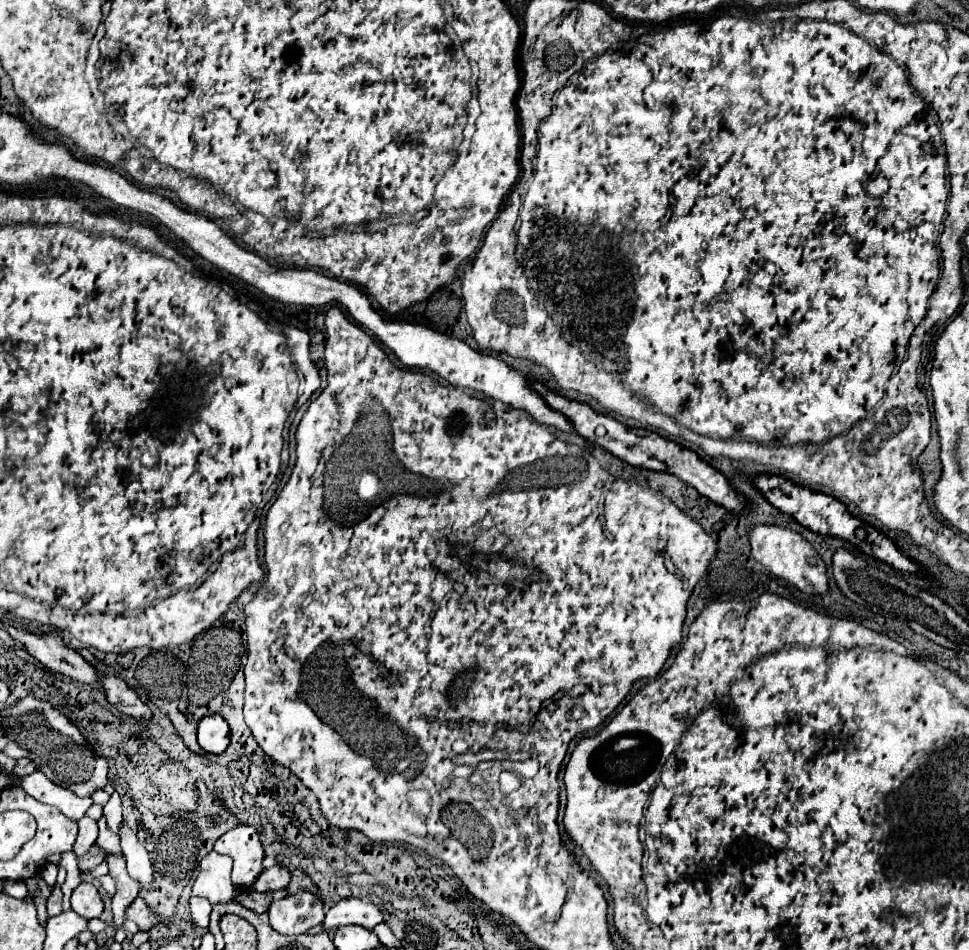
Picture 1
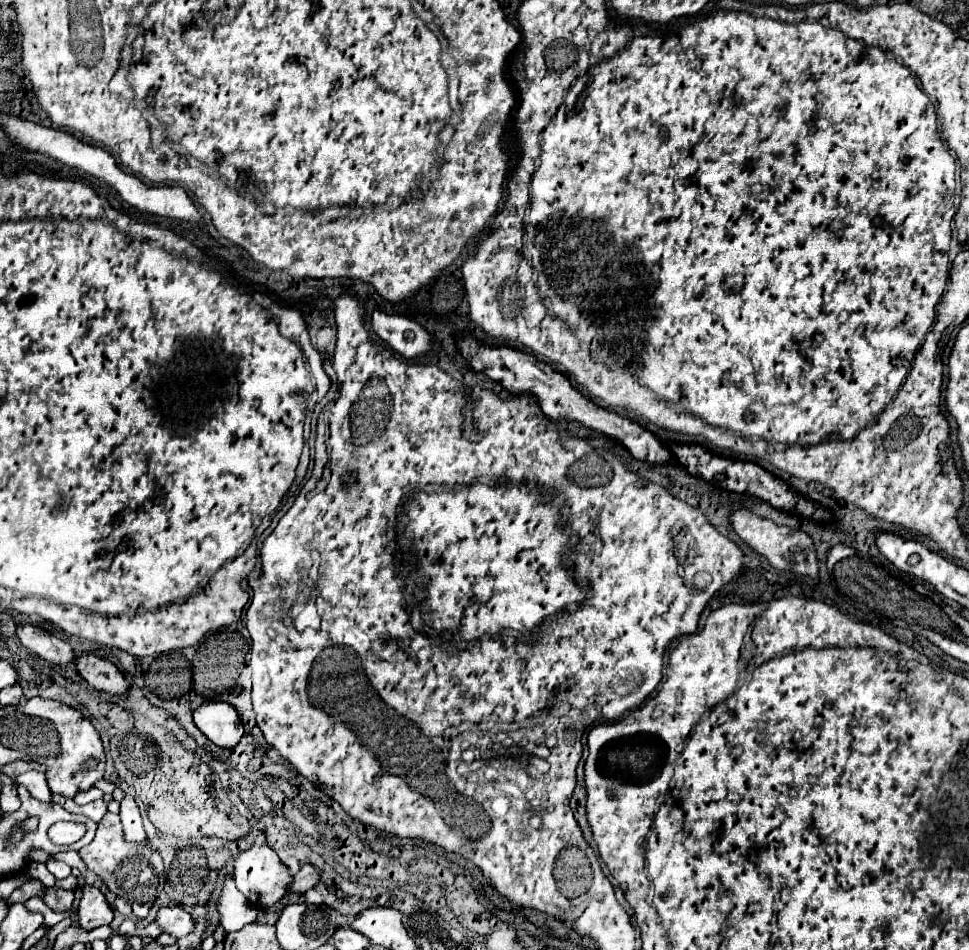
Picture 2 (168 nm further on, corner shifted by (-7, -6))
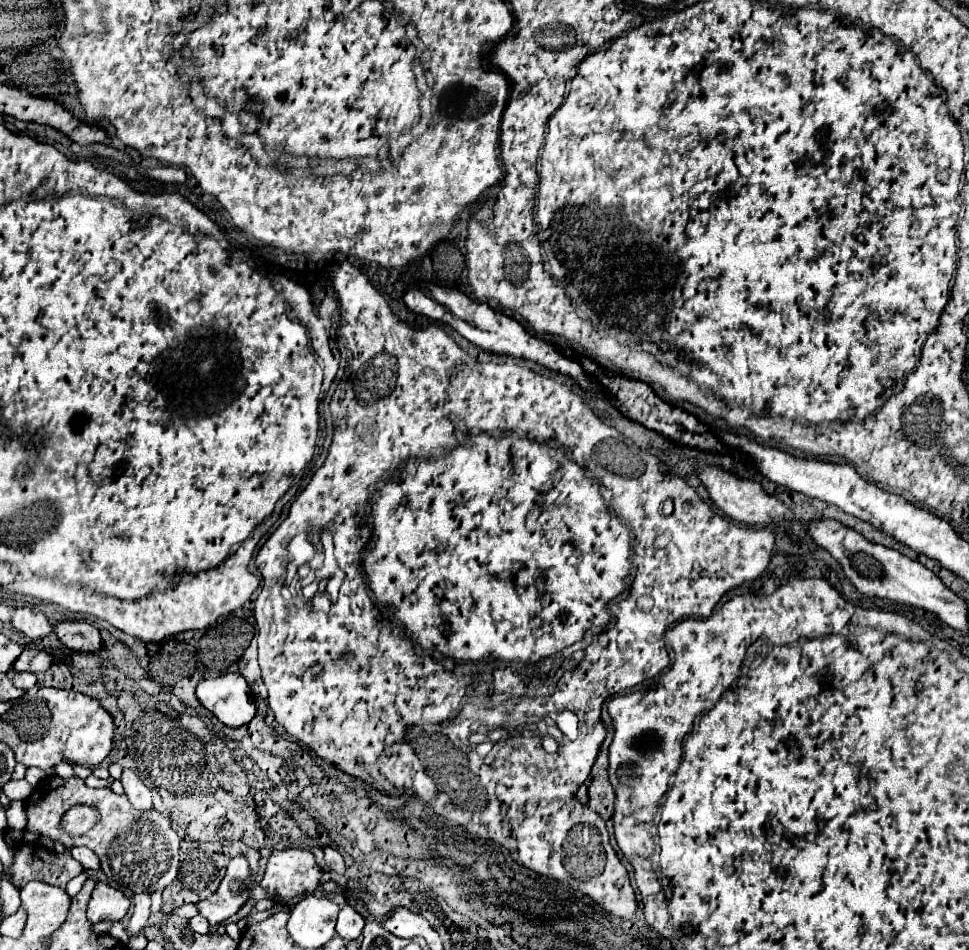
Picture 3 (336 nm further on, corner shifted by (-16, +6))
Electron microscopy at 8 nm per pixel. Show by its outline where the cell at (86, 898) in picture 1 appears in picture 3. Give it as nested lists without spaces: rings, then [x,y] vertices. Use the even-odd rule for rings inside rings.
[[[98,881],[90,903],[88,903],[88,921],[98,923],[98,921],[118,921],[128,913],[130,901],[124,897],[122,891],[110,887],[108,883]]]

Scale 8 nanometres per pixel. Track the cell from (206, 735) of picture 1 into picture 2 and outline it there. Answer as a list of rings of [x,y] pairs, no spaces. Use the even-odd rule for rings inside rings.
[[[225,701],[203,703],[193,711],[193,721],[209,741],[223,749],[231,749],[243,737],[243,723],[233,705]]]

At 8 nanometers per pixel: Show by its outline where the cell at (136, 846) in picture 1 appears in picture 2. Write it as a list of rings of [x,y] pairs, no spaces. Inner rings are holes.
[[[123,795],[119,815],[121,815],[121,821],[123,821],[127,841],[133,841],[133,843],[135,841],[147,841],[143,821],[141,821],[141,815],[139,815],[139,807],[137,807],[137,803],[131,795]]]

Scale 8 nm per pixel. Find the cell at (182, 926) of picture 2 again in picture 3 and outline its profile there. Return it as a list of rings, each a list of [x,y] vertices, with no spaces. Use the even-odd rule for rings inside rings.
[[[234,857],[228,863],[226,877],[222,879],[218,891],[212,893],[208,899],[196,903],[198,913],[202,917],[206,917],[208,923],[212,923],[212,925],[226,921],[248,899],[248,895],[250,895],[248,881],[250,881],[250,867],[248,867],[246,859]]]

